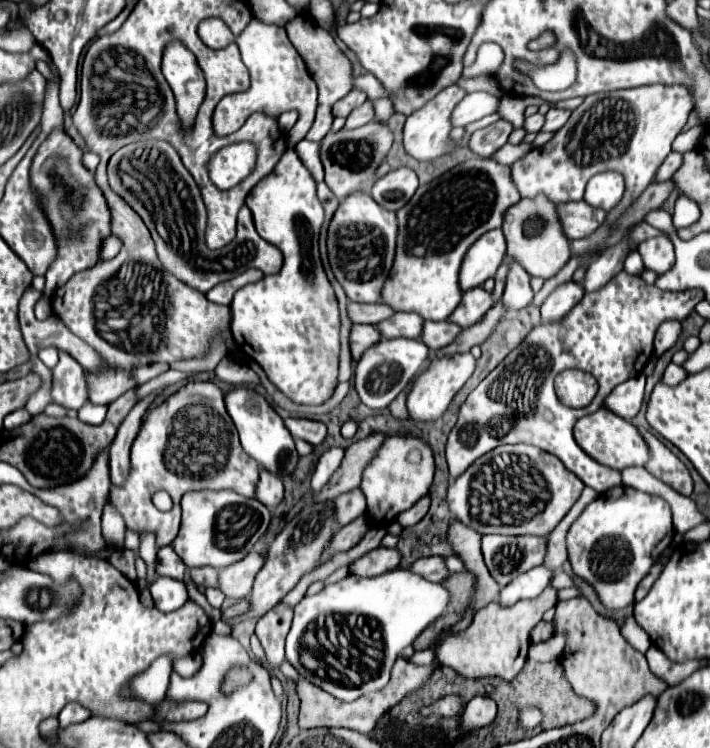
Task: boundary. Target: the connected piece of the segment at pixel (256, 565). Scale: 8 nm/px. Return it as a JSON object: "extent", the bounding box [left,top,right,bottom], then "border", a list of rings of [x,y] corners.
{"extent":[220,550,266,600],"border":[[[252,550],[240,562],[236,562],[228,568],[222,568],[220,570],[220,582],[222,582],[220,590],[226,594],[226,598],[236,598],[236,600],[248,598],[254,578],[262,570],[264,562],[266,562],[266,556]]]}

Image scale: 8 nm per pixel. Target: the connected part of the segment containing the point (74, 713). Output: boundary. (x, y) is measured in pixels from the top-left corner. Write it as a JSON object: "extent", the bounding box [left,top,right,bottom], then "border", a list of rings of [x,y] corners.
{"extent":[58,702,92,728],"border":[[[70,702],[58,716],[60,720],[60,728],[66,728],[66,726],[72,726],[72,724],[78,724],[78,722],[84,722],[88,720],[92,714],[90,710],[86,710],[82,704],[78,702]]]}

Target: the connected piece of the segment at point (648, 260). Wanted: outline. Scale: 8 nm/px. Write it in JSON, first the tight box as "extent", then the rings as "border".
{"extent":[638,238,676,276],"border":[[[650,238],[650,240],[644,240],[640,246],[638,246],[638,252],[642,252],[642,262],[648,270],[656,272],[658,276],[666,274],[668,270],[672,270],[676,258],[674,258],[674,246],[668,238]]]}

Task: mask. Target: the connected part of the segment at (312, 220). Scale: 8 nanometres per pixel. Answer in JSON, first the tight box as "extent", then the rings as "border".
{"extent":[230,148,340,404],"border":[[[292,148],[280,158],[274,174],[268,174],[264,182],[254,186],[246,198],[246,206],[252,210],[258,234],[280,248],[284,254],[284,266],[274,276],[264,276],[256,284],[246,284],[234,294],[230,304],[232,336],[236,346],[254,358],[270,382],[296,404],[324,404],[332,398],[338,386],[338,360],[340,360],[340,310],[334,296],[334,288],[324,272],[318,238],[324,222],[324,208],[316,196],[316,180],[310,170],[302,164]]]}

